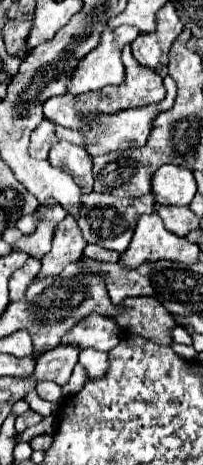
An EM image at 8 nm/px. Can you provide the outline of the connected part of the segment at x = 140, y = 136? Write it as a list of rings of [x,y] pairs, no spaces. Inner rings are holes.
[[[164,77],[164,87],[166,87],[166,99],[164,101],[154,103],[154,105],[146,105],[146,107],[126,109],[126,111],[120,111],[116,115],[104,115],[98,123],[92,123],[84,131],[84,137],[82,137],[82,131],[78,131],[78,129],[66,129],[66,127],[60,127],[60,125],[56,125],[56,135],[58,135],[58,139],[66,139],[70,143],[86,147],[86,151],[90,155],[104,155],[104,153],[110,153],[110,151],[122,151],[122,149],[130,149],[130,147],[142,147],[148,141],[148,137],[150,137],[152,121],[156,119],[156,113],[160,115],[162,111],[170,109],[172,103],[174,103],[174,99],[176,99],[176,83],[170,77]]]

